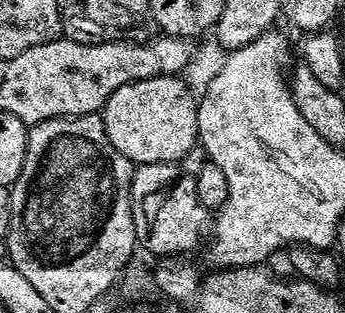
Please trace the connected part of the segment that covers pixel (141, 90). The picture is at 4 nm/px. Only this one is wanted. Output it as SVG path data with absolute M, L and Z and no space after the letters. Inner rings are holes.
M180 76L152 77L119 87L105 100L103 120L107 139L134 166L164 161L180 162L198 144L198 98L181 82Z

